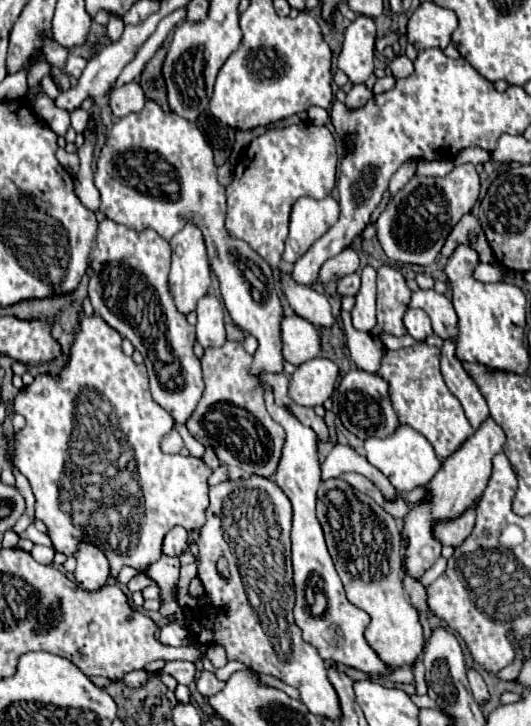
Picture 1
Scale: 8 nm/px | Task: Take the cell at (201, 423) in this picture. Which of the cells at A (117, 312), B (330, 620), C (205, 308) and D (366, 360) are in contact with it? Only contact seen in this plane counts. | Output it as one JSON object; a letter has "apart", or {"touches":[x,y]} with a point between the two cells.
{"A":{"touches":[202,391]},"B":{"touches":[279,425]},"C":{"touches":[216,347]},"D":"apart"}

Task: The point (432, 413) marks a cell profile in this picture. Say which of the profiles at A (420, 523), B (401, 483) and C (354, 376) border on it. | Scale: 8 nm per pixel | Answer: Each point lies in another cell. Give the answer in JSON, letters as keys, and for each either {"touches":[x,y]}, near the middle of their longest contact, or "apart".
{"A":{"touches":[459,446]},"B":{"touches":[423,437]},"C":{"touches":[388,396]}}

